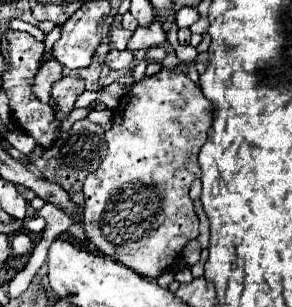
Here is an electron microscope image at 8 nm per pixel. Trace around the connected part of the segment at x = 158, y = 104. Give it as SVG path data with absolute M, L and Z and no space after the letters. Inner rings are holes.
M161 69L153 77L145 77L121 97L119 109L113 115L113 127L105 131L107 155L99 169L87 175L83 183L83 225L87 239L107 257L119 259L135 269L141 277L157 279L171 267L189 239L199 235L199 219L187 191L201 177L197 153L207 141L207 131L213 119L213 105L201 93L201 87L187 75Z

